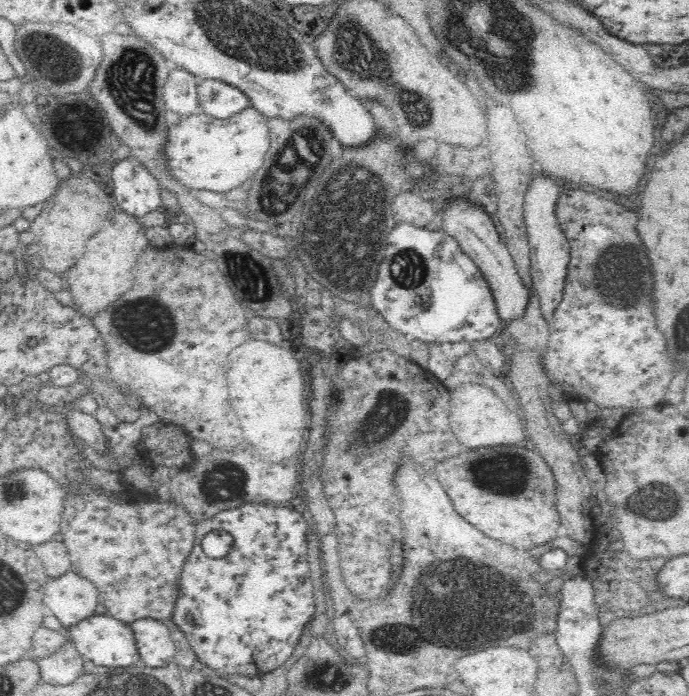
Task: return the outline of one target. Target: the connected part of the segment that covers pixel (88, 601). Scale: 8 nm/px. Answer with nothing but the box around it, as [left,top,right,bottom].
[43,572,98,629]

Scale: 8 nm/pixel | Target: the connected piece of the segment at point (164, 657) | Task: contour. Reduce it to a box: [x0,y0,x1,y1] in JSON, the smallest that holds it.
[129,618,184,669]

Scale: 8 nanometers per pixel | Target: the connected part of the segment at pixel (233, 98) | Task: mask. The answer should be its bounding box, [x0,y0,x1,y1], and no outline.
[198,80,250,118]

